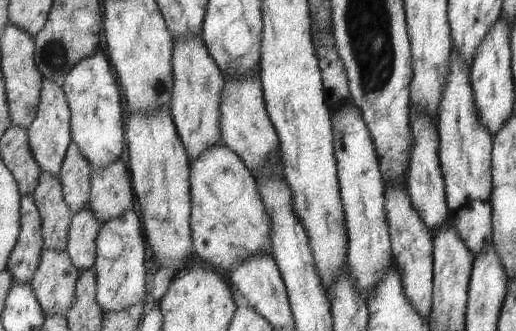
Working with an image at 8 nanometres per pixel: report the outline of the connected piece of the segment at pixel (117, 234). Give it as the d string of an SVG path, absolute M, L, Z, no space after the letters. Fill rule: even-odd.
M135 210L124 213L121 217L112 219L102 225L98 233L98 255L94 270L98 275L98 304L104 313L120 312L141 303L147 295L147 244L145 243L145 229L141 229L141 219Z

